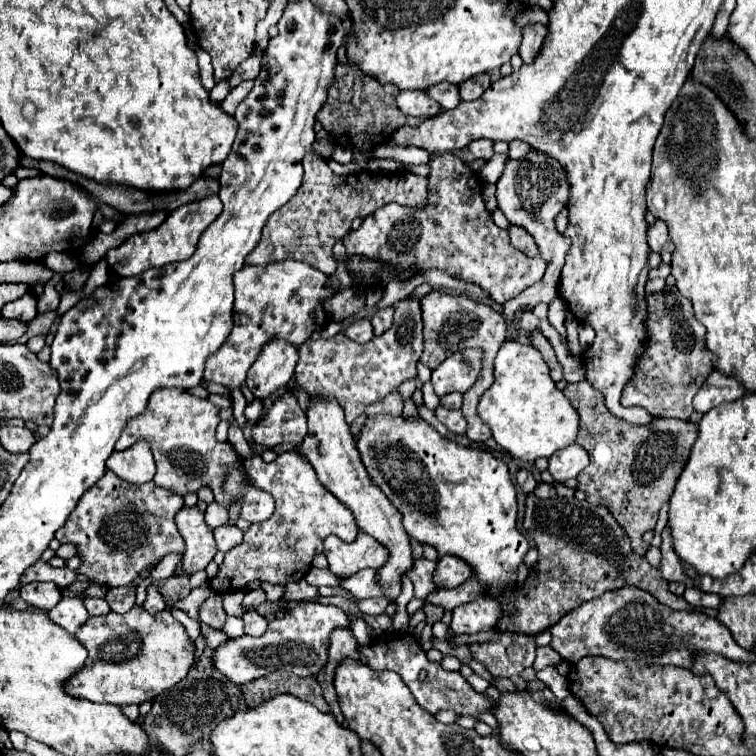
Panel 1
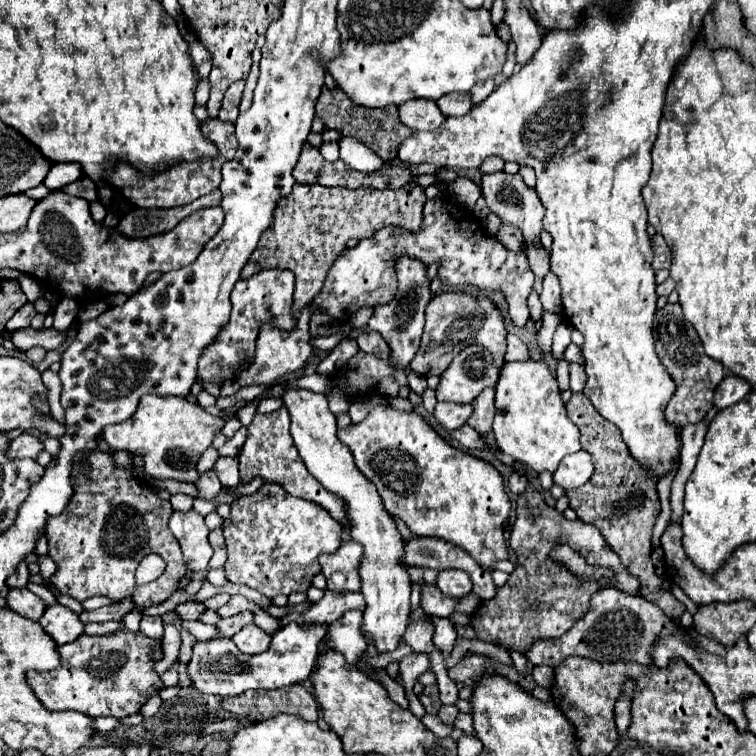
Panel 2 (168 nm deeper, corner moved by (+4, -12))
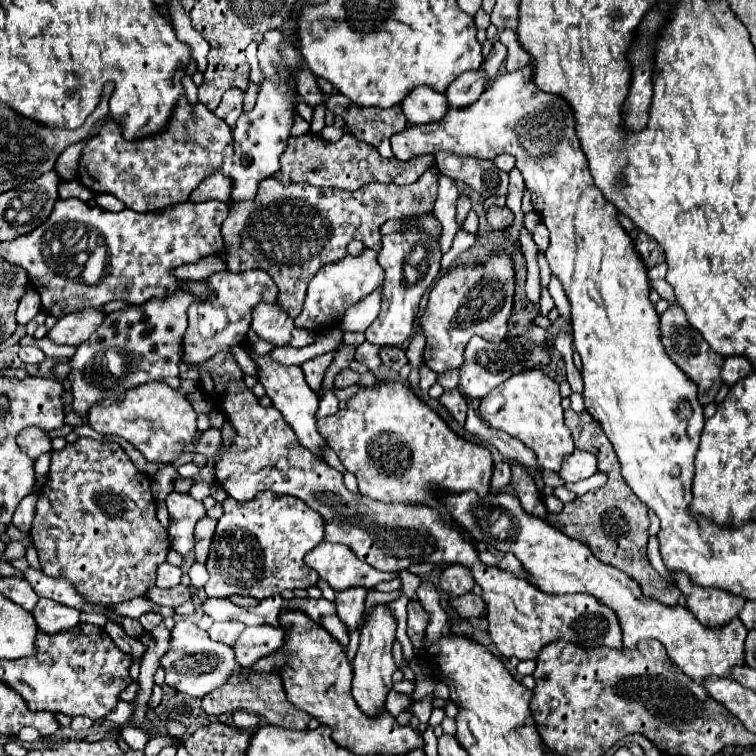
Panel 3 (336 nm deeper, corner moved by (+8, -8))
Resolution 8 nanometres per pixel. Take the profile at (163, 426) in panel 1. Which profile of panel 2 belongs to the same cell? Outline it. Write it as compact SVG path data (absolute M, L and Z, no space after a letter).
M146 394L140 398L138 410L132 416L132 420L104 428L102 438L108 442L112 452L128 450L140 456L144 460L144 472L150 474L152 478L158 480L174 478L180 482L194 484L200 478L196 464L202 452L212 444L216 432L224 428L224 424L226 418L212 416L210 412L200 408L196 402L190 402L188 398Z

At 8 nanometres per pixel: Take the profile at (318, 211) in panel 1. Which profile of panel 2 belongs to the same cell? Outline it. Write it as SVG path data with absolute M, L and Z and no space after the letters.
M294 184L290 196L280 200L274 222L264 236L252 260L242 268L242 278L250 278L264 268L288 268L296 274L296 318L300 308L320 294L328 270L334 260L346 250L350 238L368 238L376 230L398 224L404 230L418 232L422 226L422 208L426 202L424 188L404 186L398 190L374 190L374 188L330 188L322 184Z

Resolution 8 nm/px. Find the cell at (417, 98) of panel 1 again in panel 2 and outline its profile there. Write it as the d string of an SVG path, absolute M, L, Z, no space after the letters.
M410 100L398 108L400 120L412 130L438 130L446 118L432 100Z

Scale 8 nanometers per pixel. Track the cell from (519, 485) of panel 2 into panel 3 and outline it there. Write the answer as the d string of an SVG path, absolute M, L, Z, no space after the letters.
M496 462L490 482L492 482L490 484L492 490L500 490L500 488L508 486L508 482L510 482L510 466L506 462Z

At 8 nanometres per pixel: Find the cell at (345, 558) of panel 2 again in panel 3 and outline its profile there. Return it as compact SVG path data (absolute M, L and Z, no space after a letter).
M322 542L304 556L304 562L338 592L352 586L374 588L378 582L388 582L398 576L394 572L380 572L370 564L356 560L356 554L342 544Z

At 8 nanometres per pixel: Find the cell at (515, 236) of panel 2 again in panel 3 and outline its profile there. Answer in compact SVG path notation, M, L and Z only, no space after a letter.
M490 206L488 212L486 212L486 218L488 218L488 224L494 228L494 230L506 230L508 226L512 226L514 222L514 214L508 206Z

